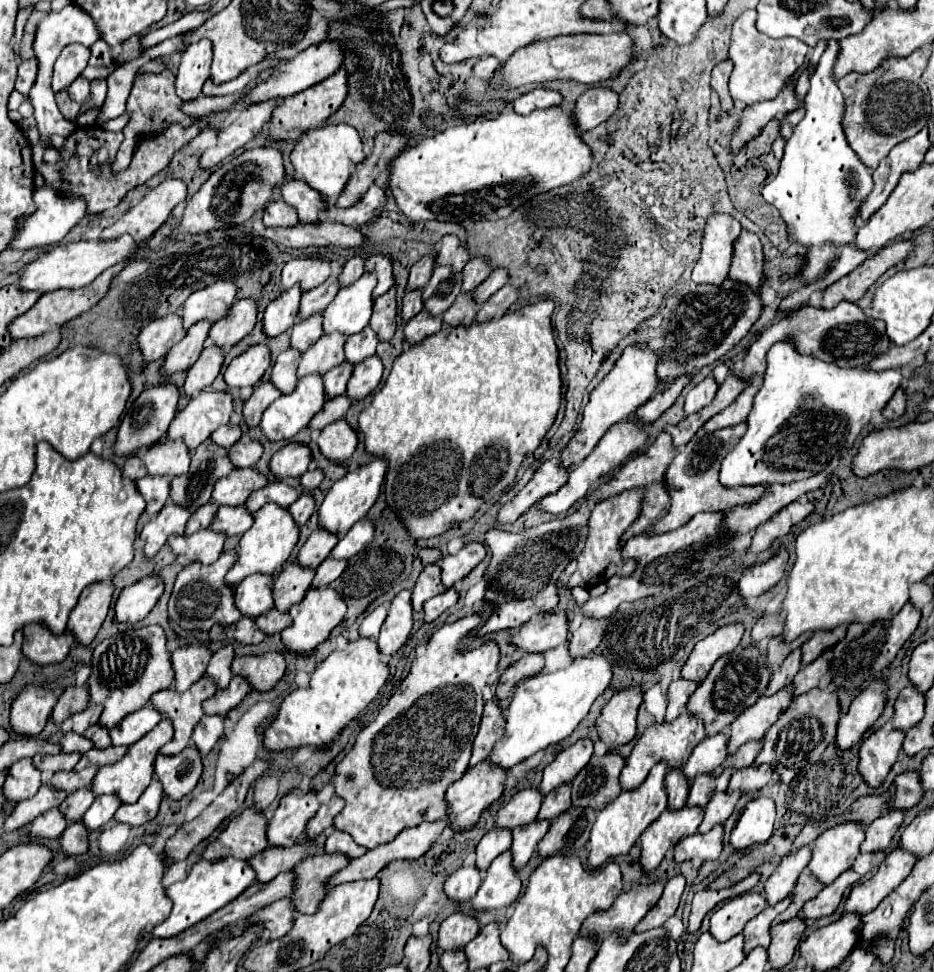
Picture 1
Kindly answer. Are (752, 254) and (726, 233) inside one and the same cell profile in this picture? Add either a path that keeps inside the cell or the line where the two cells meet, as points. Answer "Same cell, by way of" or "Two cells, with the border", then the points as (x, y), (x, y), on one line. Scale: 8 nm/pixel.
Two cells, with the border (729, 277), (730, 265), (734, 254), (734, 243), (735, 240), (739, 237), (739, 234), (741, 233), (742, 229)

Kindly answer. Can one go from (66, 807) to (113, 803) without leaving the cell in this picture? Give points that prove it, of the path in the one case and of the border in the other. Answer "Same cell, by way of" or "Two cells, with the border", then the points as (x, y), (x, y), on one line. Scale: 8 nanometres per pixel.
Two cells, with the border (83, 819), (85, 812), (87, 812), (87, 810), (91, 807), (91, 804), (95, 801), (96, 796)

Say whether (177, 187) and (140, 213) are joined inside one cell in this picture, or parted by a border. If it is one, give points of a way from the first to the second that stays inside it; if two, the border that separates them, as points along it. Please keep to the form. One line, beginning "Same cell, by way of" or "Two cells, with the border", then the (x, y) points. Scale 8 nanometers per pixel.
Same cell, by way of (156, 198)

